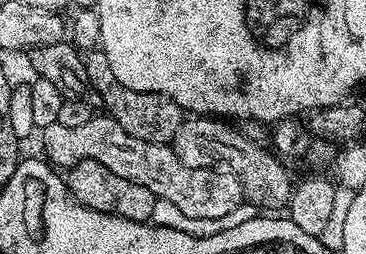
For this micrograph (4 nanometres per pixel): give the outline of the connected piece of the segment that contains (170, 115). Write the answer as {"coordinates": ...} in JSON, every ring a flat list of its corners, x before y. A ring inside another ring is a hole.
{"coordinates":[[101,49,86,52,83,64,90,90,96,91,100,101,103,102,102,110,115,119,117,125,121,125,121,129,125,129,125,133,150,143,170,144,174,140,177,129,185,118,183,108,164,95,125,89,125,85,121,85,121,81,117,81,117,77,113,77,113,69,109,69,109,57,105,57,105,53]]}

